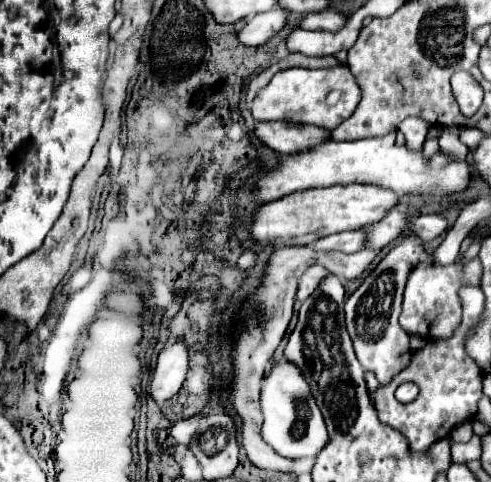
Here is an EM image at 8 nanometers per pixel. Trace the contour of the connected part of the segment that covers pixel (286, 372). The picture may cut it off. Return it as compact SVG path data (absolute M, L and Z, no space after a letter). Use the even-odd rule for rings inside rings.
M291 361L271 363L271 369L267 371L261 385L259 409L263 415L261 437L281 457L287 457L287 459L315 457L319 449L323 449L323 445L327 443L327 429L325 429L323 415L315 405L309 385L303 377L303 371L295 363Z

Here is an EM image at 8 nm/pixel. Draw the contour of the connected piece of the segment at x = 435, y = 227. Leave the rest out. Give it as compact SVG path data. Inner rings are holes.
M421 215L413 221L413 231L417 237L421 237L421 241L433 241L439 235L443 235L447 229L451 227L451 223L443 217L443 215Z

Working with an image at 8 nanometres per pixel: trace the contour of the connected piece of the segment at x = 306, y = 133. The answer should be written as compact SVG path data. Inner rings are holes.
M269 121L269 123L255 123L255 137L261 145L287 155L299 153L309 147L321 145L329 139L327 131L319 131L315 125L299 125L289 121Z

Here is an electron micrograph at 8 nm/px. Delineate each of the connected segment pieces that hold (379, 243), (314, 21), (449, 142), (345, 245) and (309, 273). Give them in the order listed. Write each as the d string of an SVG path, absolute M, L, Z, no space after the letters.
M391 209L391 211L383 217L383 221L365 225L363 231L367 231L367 249L381 249L381 247L385 247L387 243L395 241L399 235L409 233L411 227L409 227L407 217L405 217L401 211Z
M325 9L319 13L309 13L301 19L301 27L305 31L339 31L347 21L347 15L335 13L333 9Z
M457 127L455 129L443 129L439 137L439 147L447 157L453 157L455 161L465 161L469 155L469 149L459 141Z
M345 231L335 233L331 237L323 237L315 241L311 247L313 251L341 251L341 253L355 253L361 251L365 245L365 233L363 231Z
M311 265L311 267L303 273L303 277L299 279L299 289L297 289L295 301L303 303L303 301L317 289L319 281L321 281L325 275L329 275L329 271L327 271L325 267L321 267L321 265Z

